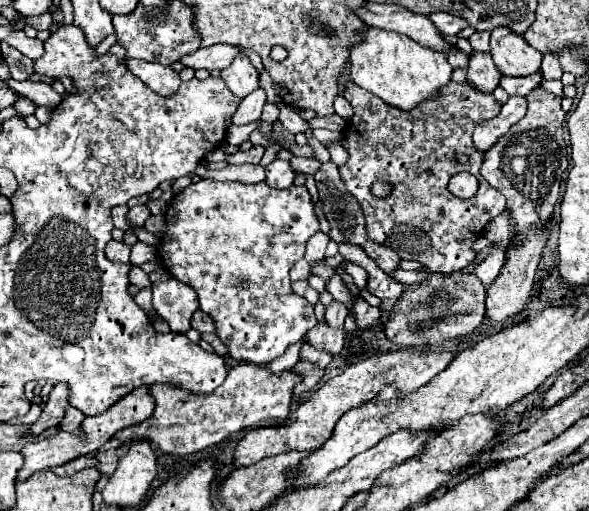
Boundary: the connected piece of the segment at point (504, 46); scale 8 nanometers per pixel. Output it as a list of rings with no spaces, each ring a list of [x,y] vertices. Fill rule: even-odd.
[[[509,28],[491,30],[491,56],[503,76],[531,76],[539,72],[543,54]]]

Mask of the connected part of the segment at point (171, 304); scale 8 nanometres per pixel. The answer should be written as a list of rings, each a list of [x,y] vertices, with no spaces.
[[[171,278],[153,284],[153,308],[171,326],[171,332],[185,334],[191,330],[189,322],[199,310],[199,300],[187,284]]]

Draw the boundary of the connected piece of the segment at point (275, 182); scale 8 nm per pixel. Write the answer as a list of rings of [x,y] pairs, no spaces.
[[[273,160],[267,168],[267,178],[265,182],[271,186],[271,188],[289,188],[293,186],[293,180],[295,180],[295,172],[291,170],[291,164],[287,160]]]

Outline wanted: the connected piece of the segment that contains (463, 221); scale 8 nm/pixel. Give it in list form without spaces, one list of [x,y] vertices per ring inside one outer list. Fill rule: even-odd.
[[[351,82],[347,84],[345,98],[353,106],[355,114],[345,128],[347,140],[343,146],[349,152],[349,160],[345,166],[339,168],[339,174],[347,190],[357,198],[363,210],[365,230],[369,240],[393,248],[403,260],[417,260],[427,270],[437,274],[451,274],[469,266],[475,260],[475,252],[471,250],[473,240],[483,236],[485,224],[505,210],[503,196],[495,192],[495,188],[491,188],[479,172],[483,164],[483,152],[479,152],[471,140],[475,126],[481,124],[483,120],[497,116],[501,106],[493,100],[493,96],[483,96],[481,92],[475,92],[475,88],[471,88],[471,84],[467,82],[447,84],[447,88],[443,88],[443,98],[435,100],[435,104],[419,104],[415,112],[399,112],[399,108],[387,108],[383,100],[375,100],[371,92],[363,92],[363,88]],[[459,154],[467,154],[469,162],[467,164],[457,162]],[[463,170],[479,178],[479,192],[467,200],[461,200],[447,190],[449,178]],[[375,180],[383,180],[391,184],[391,194],[385,198],[377,198],[371,192],[371,184]]]

